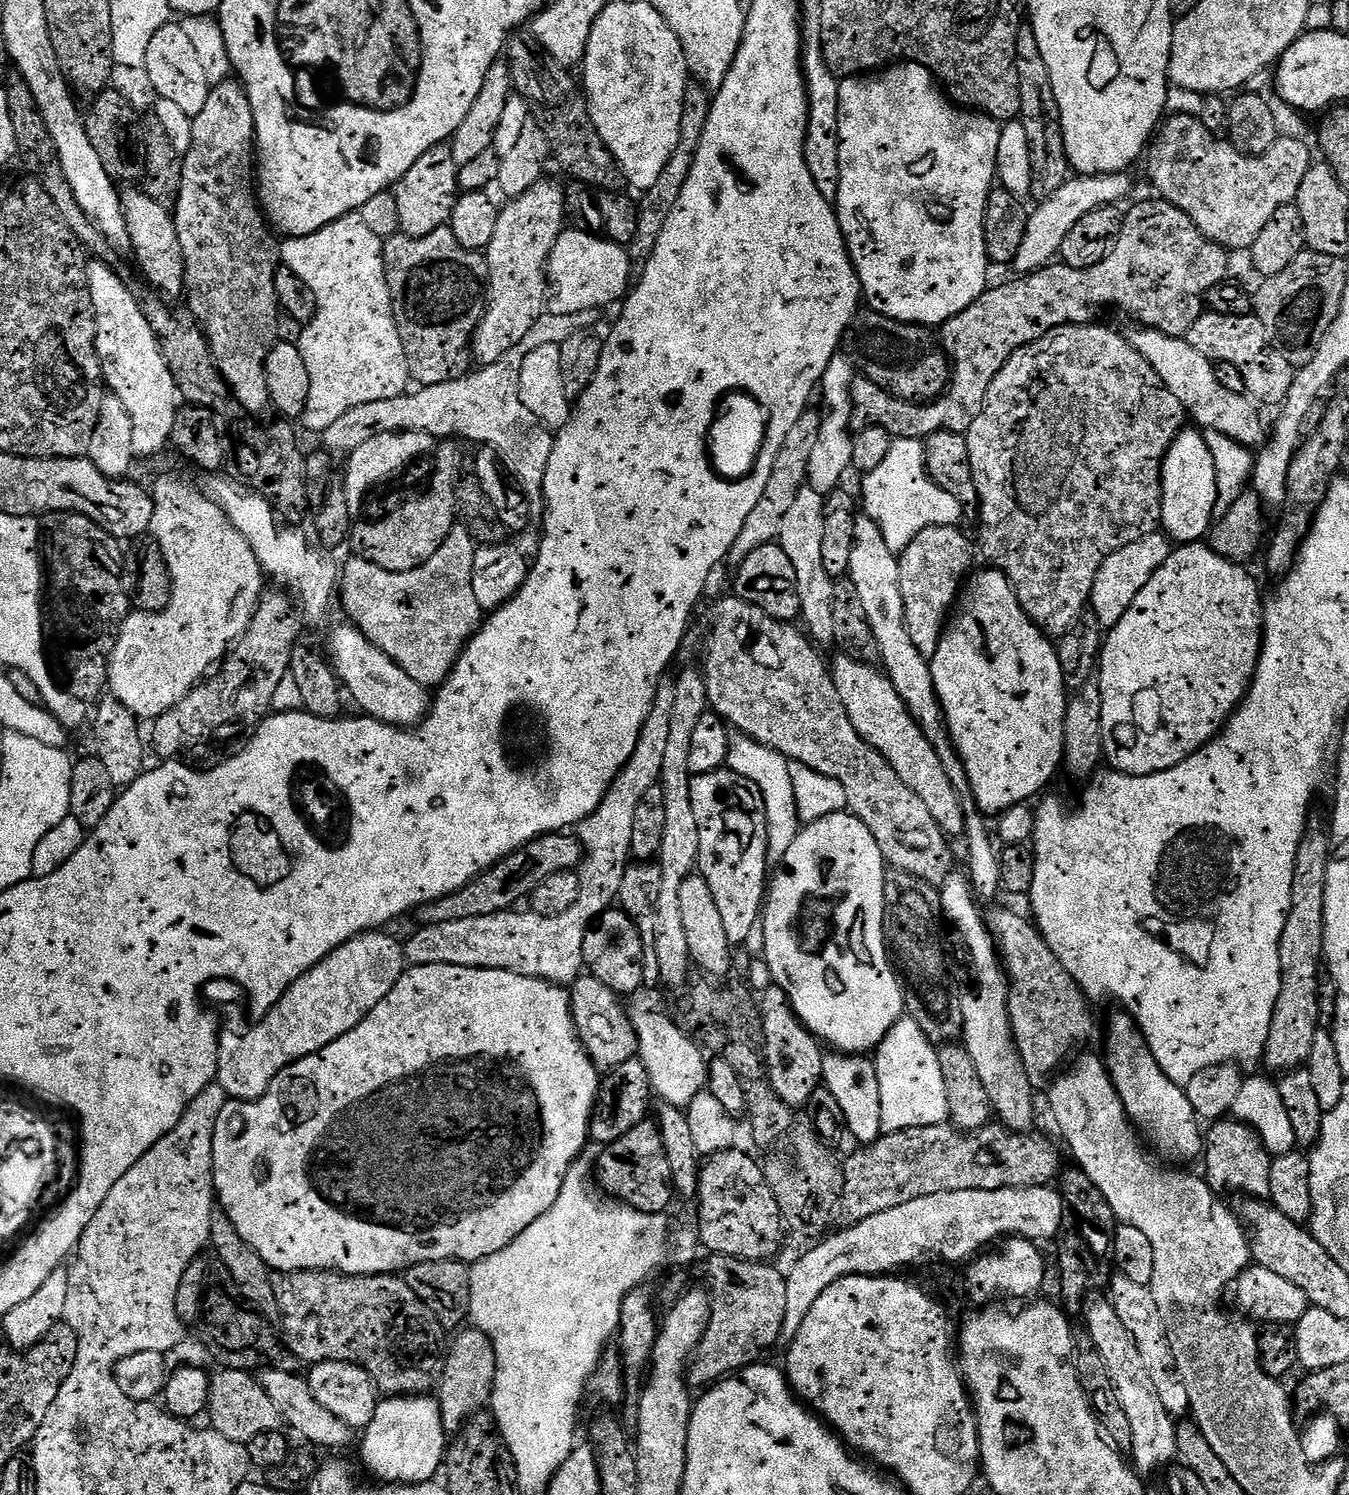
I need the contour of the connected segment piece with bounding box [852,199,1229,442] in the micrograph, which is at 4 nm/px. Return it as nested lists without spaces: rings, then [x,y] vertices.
[[[1154,200],[1148,202],[1142,202],[1141,204],[1133,203],[1129,212],[1126,212],[1124,216],[1124,225],[1120,227],[1120,236],[1116,240],[1116,247],[1111,252],[1106,254],[1106,258],[1102,258],[1102,262],[1098,262],[1098,266],[1090,266],[1086,270],[1074,270],[1070,266],[1066,266],[1062,262],[1053,262],[1045,268],[1039,268],[1028,275],[1021,275],[1016,278],[1013,284],[1000,284],[995,286],[989,286],[984,289],[975,302],[970,306],[966,306],[966,310],[962,310],[962,314],[958,314],[954,318],[950,318],[938,332],[938,340],[941,345],[949,346],[953,344],[953,348],[950,348],[950,356],[954,364],[954,371],[950,376],[950,383],[946,391],[937,396],[935,400],[931,402],[909,402],[907,400],[900,400],[896,396],[890,395],[889,392],[883,392],[882,389],[870,382],[865,376],[857,375],[852,382],[852,424],[856,426],[863,426],[869,428],[870,426],[878,426],[879,428],[885,428],[893,438],[899,438],[902,440],[927,440],[930,434],[935,432],[963,432],[965,434],[970,430],[970,426],[974,422],[974,418],[978,418],[978,414],[982,410],[984,405],[984,399],[986,394],[990,390],[990,382],[994,382],[994,378],[1002,370],[1002,366],[1006,366],[1006,362],[1018,351],[1020,348],[1025,348],[1027,344],[1033,344],[1035,340],[1040,340],[1050,330],[1055,328],[1061,328],[1067,324],[1090,324],[1097,319],[1096,315],[1099,314],[1103,308],[1121,308],[1130,319],[1136,320],[1137,325],[1153,328],[1158,330],[1162,334],[1167,336],[1179,336],[1181,338],[1187,337],[1190,326],[1194,326],[1194,322],[1198,322],[1198,318],[1205,311],[1206,297],[1208,291],[1215,286],[1215,284],[1221,284],[1223,280],[1229,275],[1228,272],[1228,256],[1229,253],[1225,249],[1221,248],[1219,244],[1216,244],[1212,240],[1207,240],[1202,234],[1202,230],[1198,230],[1198,226],[1193,220],[1182,210],[1178,210],[1178,206],[1174,206],[1170,202],[1165,200]]]

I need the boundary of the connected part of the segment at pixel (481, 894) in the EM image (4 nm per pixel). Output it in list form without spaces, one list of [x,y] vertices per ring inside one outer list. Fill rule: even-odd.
[[[567,831],[552,832],[548,836],[538,836],[531,840],[530,843],[524,845],[523,848],[516,852],[511,852],[509,856],[504,857],[492,868],[486,869],[479,876],[469,882],[466,886],[462,886],[456,892],[452,892],[449,896],[438,898],[429,904],[423,904],[421,908],[415,909],[414,916],[420,919],[421,925],[425,924],[441,924],[442,922],[462,922],[462,918],[486,918],[486,914],[498,914],[506,912],[517,907],[516,904],[520,899],[531,897],[532,891],[546,878],[550,878],[550,874],[558,874],[559,872],[570,872],[581,867],[584,859],[584,845],[581,844],[579,835],[569,834]]]

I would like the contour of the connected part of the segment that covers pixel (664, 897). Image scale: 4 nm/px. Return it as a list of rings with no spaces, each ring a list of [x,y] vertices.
[[[699,667],[688,668],[674,680],[674,710],[670,713],[670,730],[666,742],[666,754],[662,757],[662,774],[659,786],[666,806],[666,827],[662,833],[662,846],[658,863],[662,870],[662,891],[656,895],[654,918],[654,954],[658,954],[660,984],[668,988],[680,988],[694,972],[690,958],[690,946],[686,946],[686,930],[682,927],[682,910],[678,903],[678,890],[682,882],[697,871],[700,858],[698,846],[698,822],[694,818],[694,802],[690,802],[692,771],[690,770],[690,741],[698,727],[698,718],[709,711],[708,691],[703,671]]]

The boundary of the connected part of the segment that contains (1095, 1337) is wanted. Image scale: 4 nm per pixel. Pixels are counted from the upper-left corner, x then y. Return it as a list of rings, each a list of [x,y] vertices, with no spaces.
[[[1092,1298],[1087,1301],[1083,1305],[1082,1308],[1082,1317],[1084,1316],[1084,1324],[1083,1327],[1090,1334],[1090,1338],[1092,1339],[1092,1344],[1098,1350],[1098,1354],[1102,1358],[1102,1362],[1106,1366],[1106,1370],[1108,1371],[1108,1382],[1111,1388],[1111,1391],[1114,1393],[1115,1403],[1120,1404],[1122,1406],[1122,1410],[1126,1410],[1126,1422],[1130,1422],[1130,1438],[1132,1439],[1132,1450],[1130,1453],[1131,1463],[1134,1465],[1135,1471],[1139,1473],[1141,1477],[1148,1478],[1148,1475],[1151,1472],[1156,1472],[1161,1468],[1161,1470],[1167,1469],[1169,1465],[1173,1463],[1177,1459],[1176,1454],[1176,1426],[1177,1421],[1170,1415],[1170,1413],[1166,1410],[1164,1406],[1162,1406],[1162,1402],[1158,1399],[1158,1393],[1154,1391],[1154,1382],[1150,1379],[1150,1374],[1146,1371],[1146,1365],[1142,1363],[1142,1358],[1138,1355],[1138,1348],[1134,1346],[1134,1340],[1130,1338],[1130,1334],[1126,1331],[1126,1326],[1122,1326],[1122,1322],[1118,1319],[1118,1310],[1114,1310],[1114,1306],[1112,1305],[1111,1299],[1104,1298],[1104,1300],[1096,1300],[1100,1298]]]

